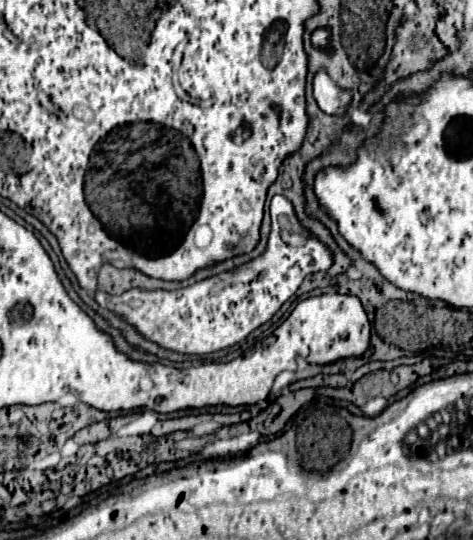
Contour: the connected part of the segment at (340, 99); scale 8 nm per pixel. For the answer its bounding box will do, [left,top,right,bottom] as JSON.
[312,70,352,114]

